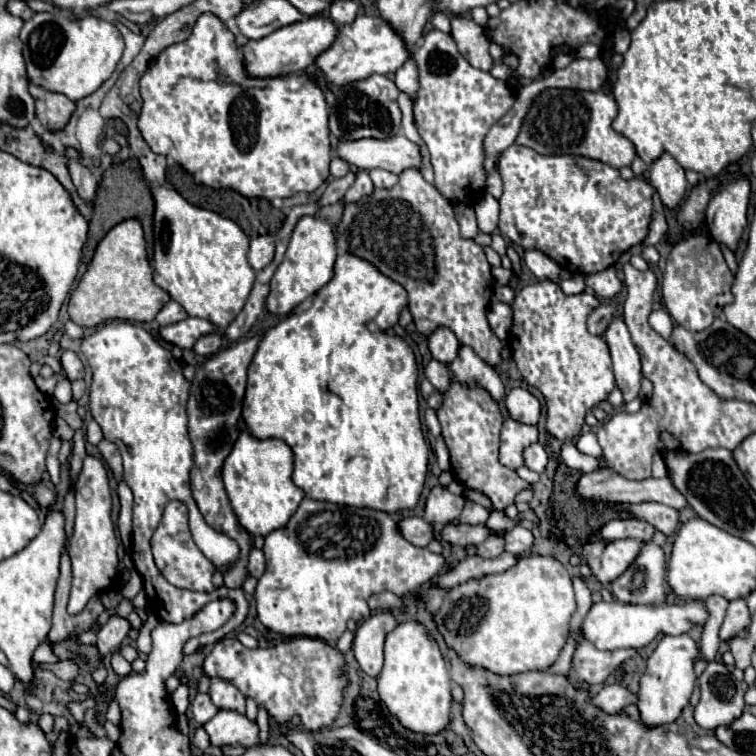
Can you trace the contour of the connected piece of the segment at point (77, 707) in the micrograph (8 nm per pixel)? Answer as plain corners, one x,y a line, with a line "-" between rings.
88,696
88,698
83,702
71,701
67,703
67,709
69,713
75,717
77,723
82,726
84,723
85,712
90,706
95,706
97,701
94,696

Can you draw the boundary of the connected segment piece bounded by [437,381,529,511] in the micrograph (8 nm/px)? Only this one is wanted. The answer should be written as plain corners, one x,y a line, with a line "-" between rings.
451,383
451,389
443,395
443,407
437,411
445,443
451,451
451,467
455,477
469,489
477,489
489,497
493,509
503,511
507,505
515,503
521,489
529,487
513,469
503,467
497,459
499,455
499,431
503,425
503,415
499,405
489,397
487,391
473,385

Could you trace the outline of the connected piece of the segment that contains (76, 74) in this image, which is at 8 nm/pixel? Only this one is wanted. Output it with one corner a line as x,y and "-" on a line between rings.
61,11
35,13
21,29
21,43
27,79
45,91
63,93
71,101
79,101
97,91
111,77
123,55
123,37
113,23
93,15
71,19

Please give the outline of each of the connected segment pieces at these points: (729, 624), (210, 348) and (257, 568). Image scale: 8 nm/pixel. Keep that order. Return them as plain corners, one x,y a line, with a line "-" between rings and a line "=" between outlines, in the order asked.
743,599
731,601
729,609
727,609
727,615
725,615
725,621
723,621
723,627
719,631
719,641
727,643
739,631
749,627
749,623
751,623
751,619
749,619
749,611
747,611
745,601
=
209,333
209,335
203,335
197,339
197,343
193,345
193,351
201,357
211,357
215,355
219,349
223,347
223,335
219,333
=
255,547
251,549
247,569
249,569
249,573
251,573
253,577
261,577
261,575
263,575
263,571
265,571
265,555
263,555
261,549
255,549

